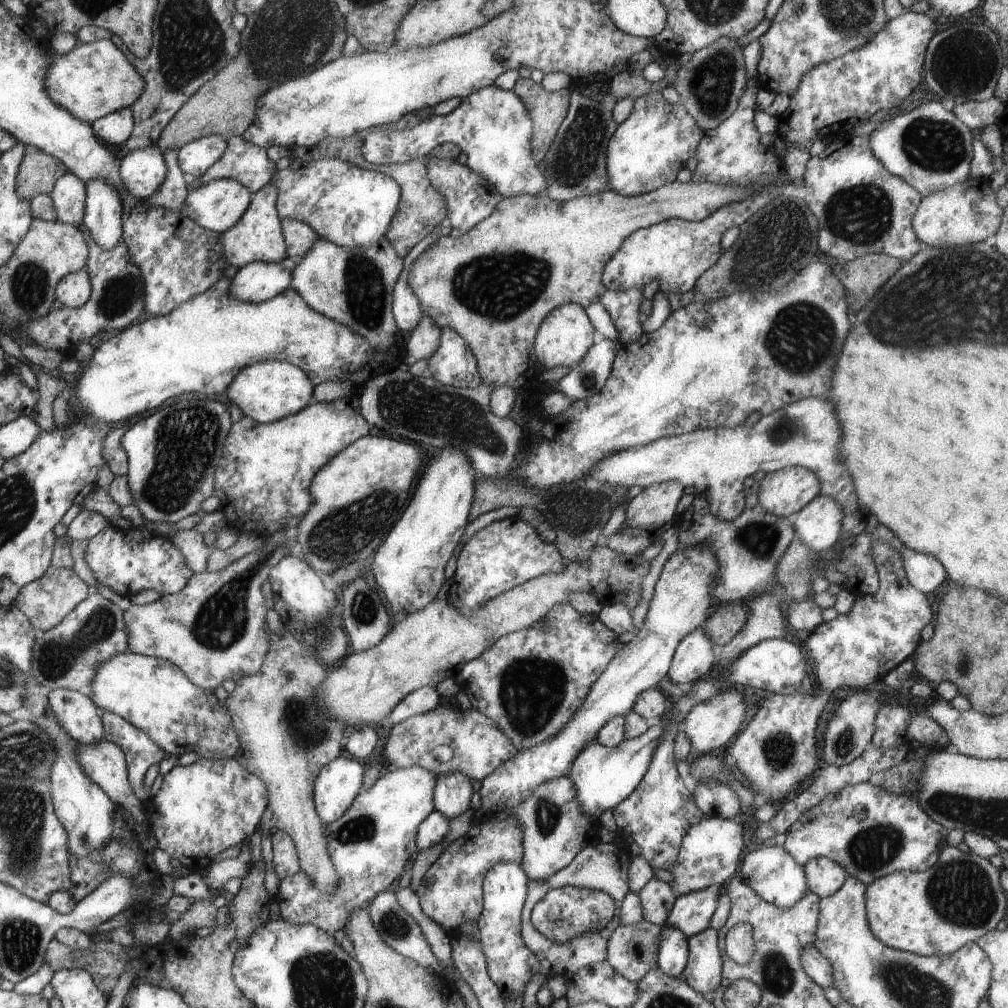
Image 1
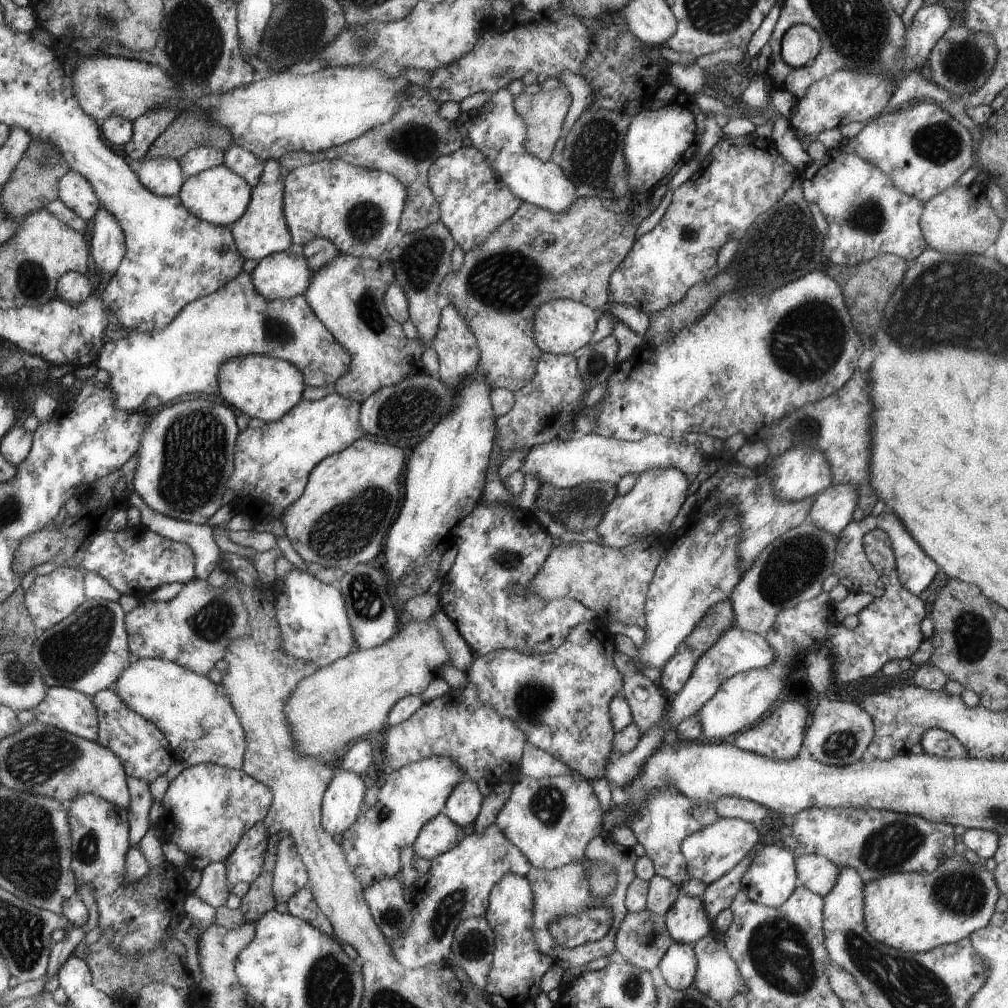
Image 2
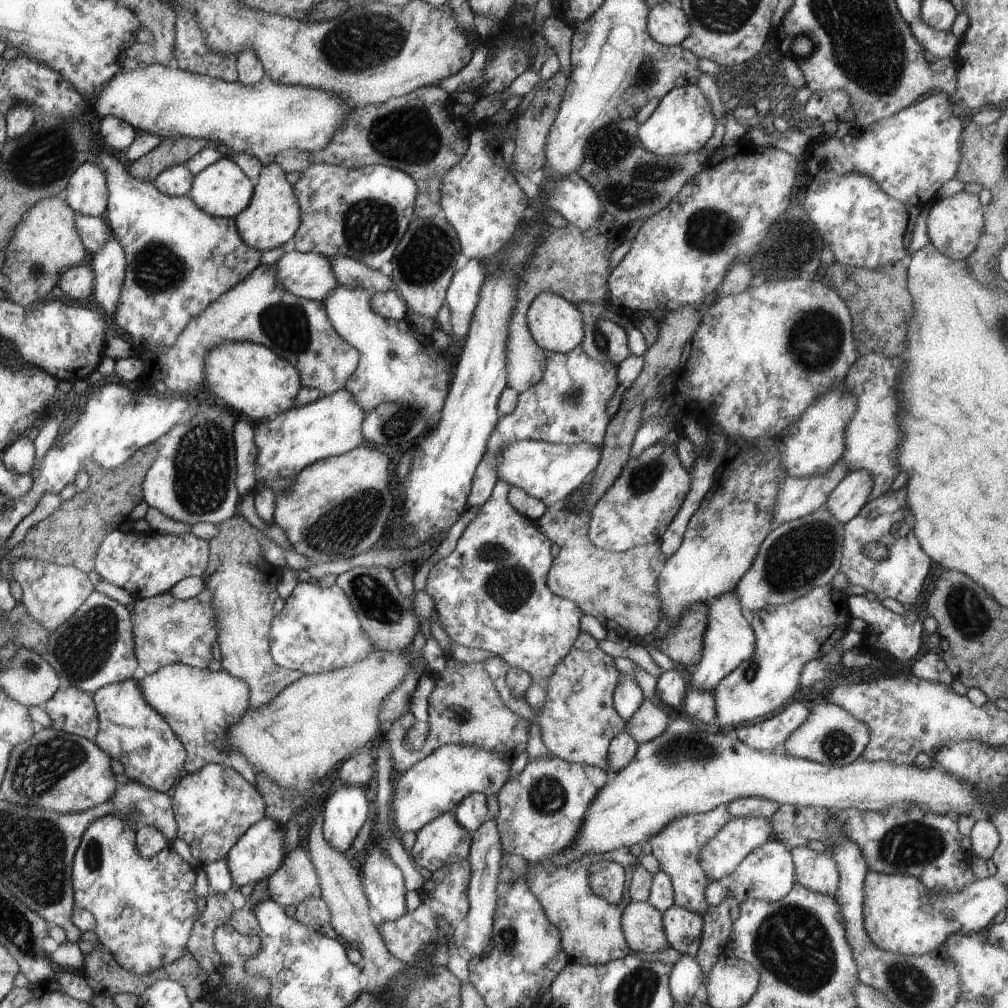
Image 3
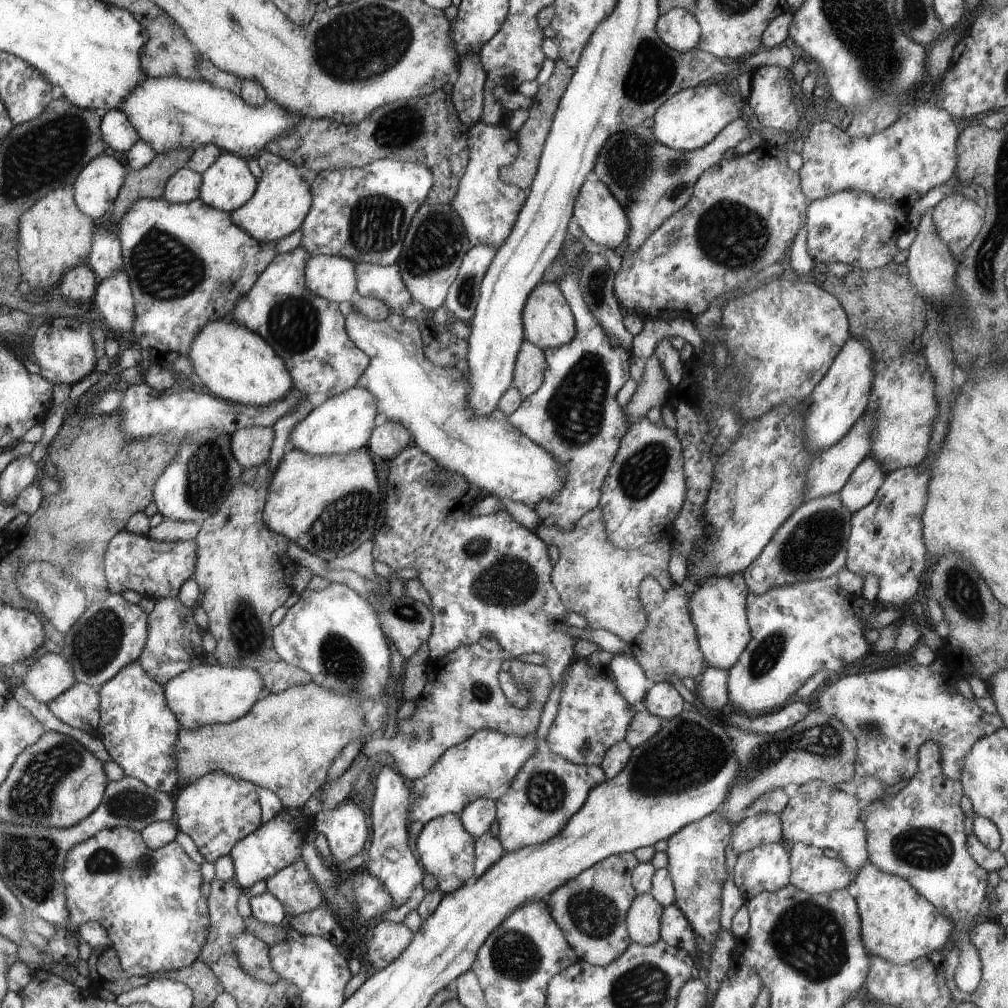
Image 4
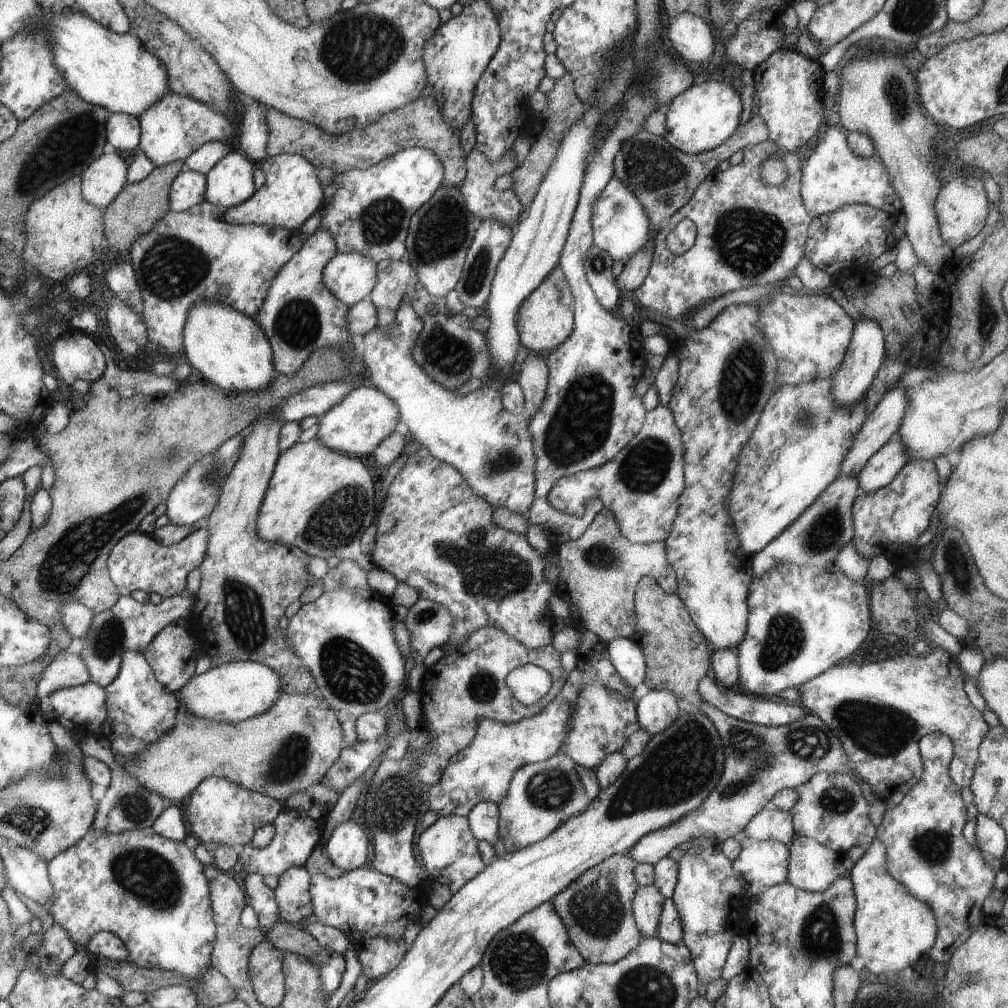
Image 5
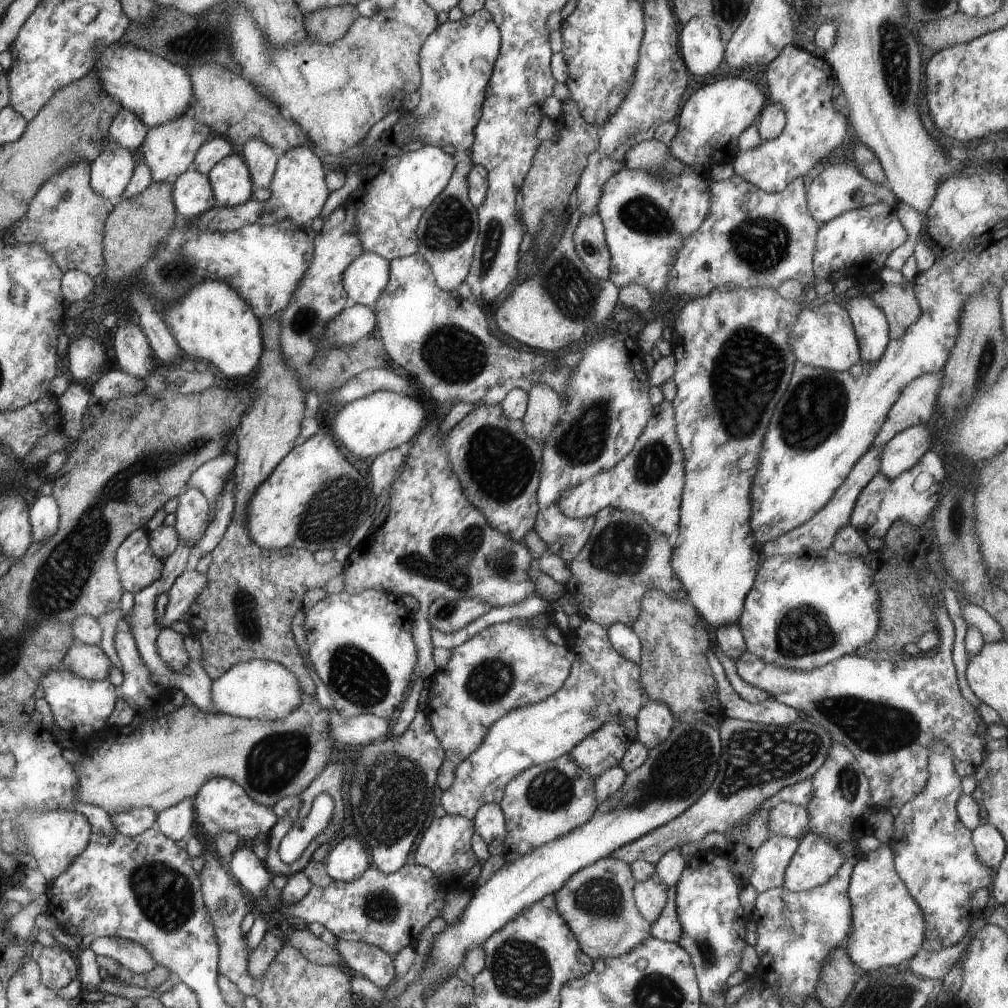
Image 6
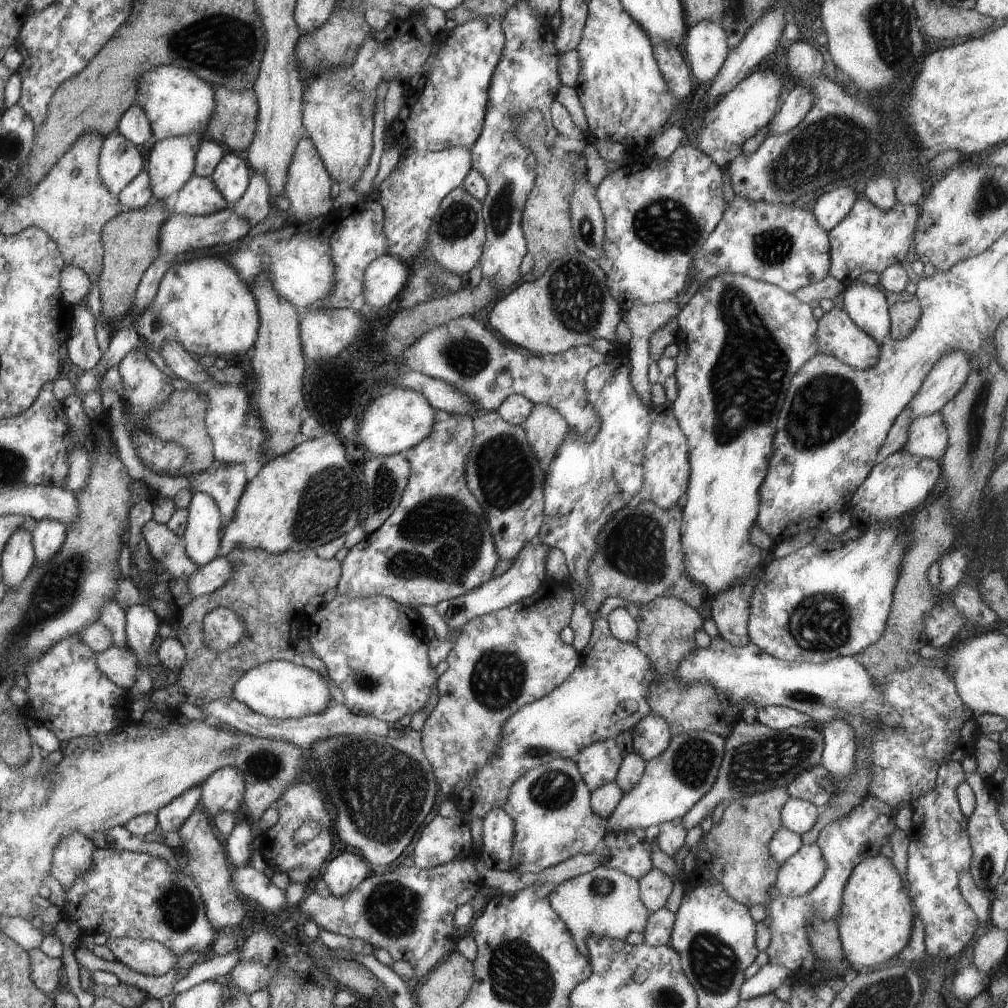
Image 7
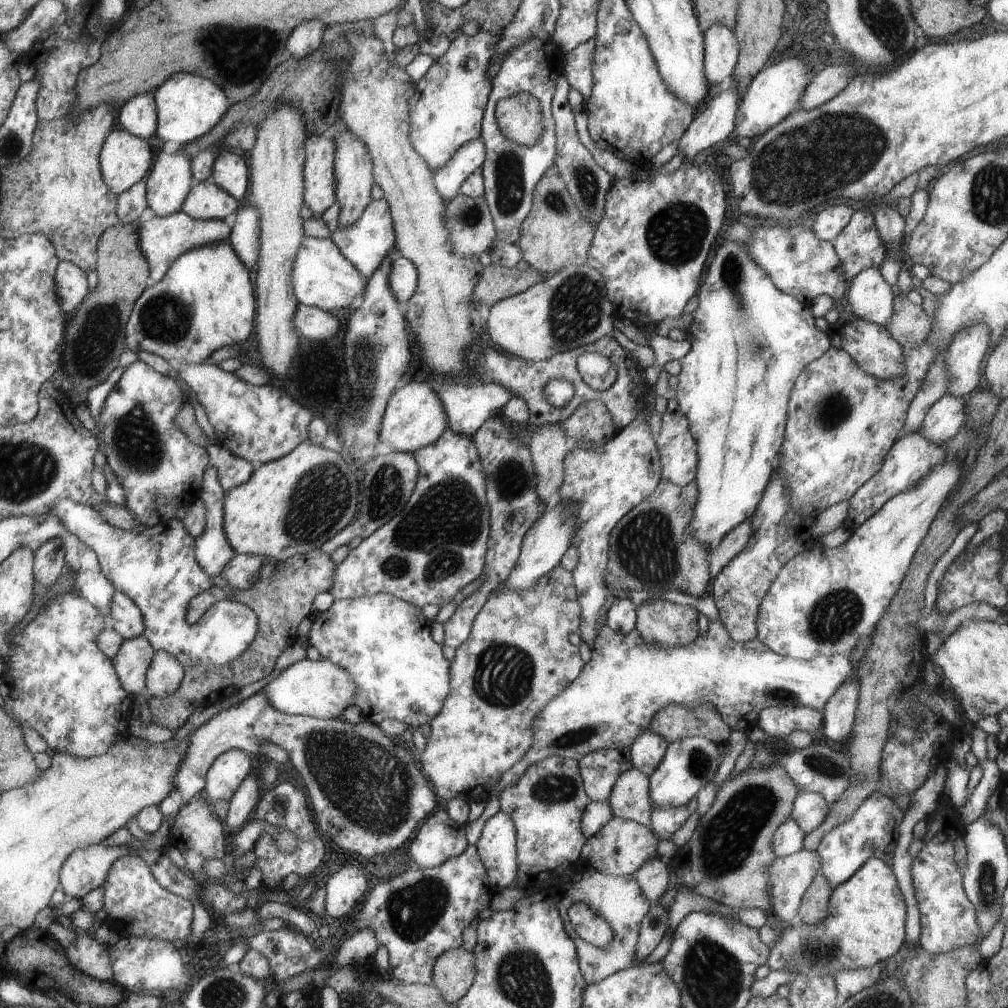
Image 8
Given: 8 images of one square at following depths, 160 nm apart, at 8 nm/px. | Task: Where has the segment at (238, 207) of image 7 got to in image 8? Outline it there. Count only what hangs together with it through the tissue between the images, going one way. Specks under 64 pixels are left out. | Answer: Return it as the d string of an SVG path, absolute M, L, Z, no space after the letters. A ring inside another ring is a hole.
M249 203L237 212L237 217L231 220L232 236L227 240L241 257L241 261L255 276L260 254L260 215Z

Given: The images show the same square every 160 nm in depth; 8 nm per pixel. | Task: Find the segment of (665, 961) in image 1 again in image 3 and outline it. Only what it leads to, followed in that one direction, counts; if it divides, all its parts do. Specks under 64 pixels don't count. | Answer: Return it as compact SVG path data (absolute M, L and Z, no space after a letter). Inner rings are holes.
M682 955L669 974L669 989L675 1004L685 1007L692 1002L696 991L704 986L705 978L700 963Z

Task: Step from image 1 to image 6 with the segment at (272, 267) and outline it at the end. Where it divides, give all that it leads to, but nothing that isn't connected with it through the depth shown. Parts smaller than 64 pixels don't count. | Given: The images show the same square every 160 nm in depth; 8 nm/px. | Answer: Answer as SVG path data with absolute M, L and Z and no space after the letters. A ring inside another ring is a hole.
M362 253L343 275L343 285L349 294L348 306L366 305L374 310L389 280L390 260L376 253Z

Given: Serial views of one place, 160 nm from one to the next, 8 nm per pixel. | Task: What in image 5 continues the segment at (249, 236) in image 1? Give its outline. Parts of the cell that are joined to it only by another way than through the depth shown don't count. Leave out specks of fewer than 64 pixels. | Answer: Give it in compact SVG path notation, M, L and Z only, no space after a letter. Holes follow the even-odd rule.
M282 153L257 165L264 171L265 184L246 202L224 210L224 219L232 225L270 225L299 231L302 224L321 208L325 200L314 165L304 155Z

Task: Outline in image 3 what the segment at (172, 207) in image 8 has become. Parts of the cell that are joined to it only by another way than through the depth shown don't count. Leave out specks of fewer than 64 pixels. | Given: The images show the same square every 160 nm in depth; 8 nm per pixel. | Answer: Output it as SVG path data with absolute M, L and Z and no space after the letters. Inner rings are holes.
M153 64L134 71L126 71L124 68L120 70L105 86L105 90L94 99L92 110L96 118L115 116L124 119L138 131L146 131L161 139L178 137L204 139L226 154L256 155L265 167L274 161L274 157L282 151L323 149L333 140L333 136L337 133L337 128L341 126L348 110L352 112L354 109L343 99L337 95L331 95L327 91L278 84L268 75L265 75L265 78L256 84L243 85L238 81L229 83L222 79L183 71L174 65L165 67Z

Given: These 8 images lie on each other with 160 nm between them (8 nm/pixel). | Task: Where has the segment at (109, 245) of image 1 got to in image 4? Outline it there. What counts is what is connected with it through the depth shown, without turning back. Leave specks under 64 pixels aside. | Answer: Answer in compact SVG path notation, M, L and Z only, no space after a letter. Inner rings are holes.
M122 269L115 270L106 280L100 280L94 302L100 310L100 318L118 332L133 330L137 314L135 298L129 275Z

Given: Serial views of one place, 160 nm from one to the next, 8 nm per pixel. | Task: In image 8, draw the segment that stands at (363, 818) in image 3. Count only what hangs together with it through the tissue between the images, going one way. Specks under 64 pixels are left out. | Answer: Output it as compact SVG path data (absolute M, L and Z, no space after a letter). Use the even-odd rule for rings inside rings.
M347 865L334 873L326 882L325 914L332 918L348 917L356 904L368 892L366 876L355 868Z

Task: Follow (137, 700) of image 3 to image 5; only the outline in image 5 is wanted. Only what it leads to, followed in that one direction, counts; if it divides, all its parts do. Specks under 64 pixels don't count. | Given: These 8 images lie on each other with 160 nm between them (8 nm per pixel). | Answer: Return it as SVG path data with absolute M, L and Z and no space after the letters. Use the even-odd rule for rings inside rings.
M126 651L121 658L119 676L107 690L107 720L99 730L111 741L111 751L120 759L135 761L141 750L161 738L175 727L175 716L179 711L177 694L168 690L156 677L145 656L140 651Z

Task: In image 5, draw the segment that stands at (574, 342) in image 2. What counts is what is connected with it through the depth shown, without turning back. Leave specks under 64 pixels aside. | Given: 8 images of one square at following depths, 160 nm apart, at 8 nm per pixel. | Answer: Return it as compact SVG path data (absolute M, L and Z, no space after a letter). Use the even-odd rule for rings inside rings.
M560 265L543 278L542 284L526 297L517 310L516 328L520 342L538 354L542 349L554 350L562 344L574 328L575 298Z

